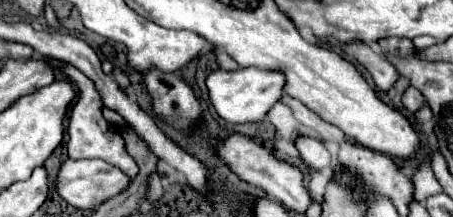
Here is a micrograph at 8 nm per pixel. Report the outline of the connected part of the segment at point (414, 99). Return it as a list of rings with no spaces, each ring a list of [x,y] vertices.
[[[407,87],[401,101],[403,101],[403,105],[405,105],[411,113],[415,113],[415,111],[423,105],[423,95],[421,95],[421,91],[415,89],[415,87]]]

